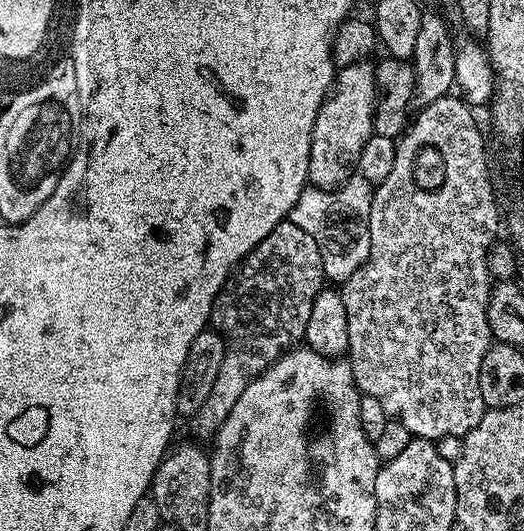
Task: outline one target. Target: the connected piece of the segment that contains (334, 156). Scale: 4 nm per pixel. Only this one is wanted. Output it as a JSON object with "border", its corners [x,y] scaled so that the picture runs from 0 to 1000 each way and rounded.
{"border":[[[704,115],[676,119],[643,134],[637,160],[624,177],[603,234],[595,241],[590,348],[641,360],[677,326],[687,286],[714,250],[714,124]]]}

